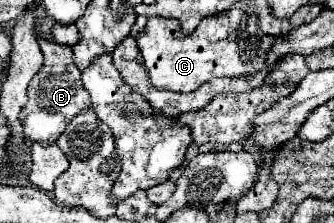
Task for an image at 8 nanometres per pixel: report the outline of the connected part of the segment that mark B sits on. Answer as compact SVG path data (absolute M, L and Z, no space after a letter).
M38 38L38 44L44 54L44 66L40 68L40 72L36 74L36 78L32 78L28 86L28 102L20 112L20 122L24 126L26 140L48 146L58 140L66 124L76 114L80 114L80 110L90 106L90 94L82 86L82 72L76 68L72 60L70 46L64 46L46 38Z

